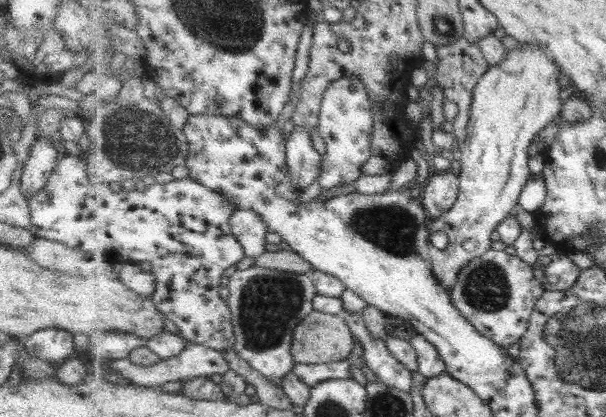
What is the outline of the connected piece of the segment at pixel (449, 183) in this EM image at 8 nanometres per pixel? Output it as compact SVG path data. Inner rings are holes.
M450 170L427 178L422 193L423 206L429 212L430 220L450 211L457 202L460 183L457 174Z

